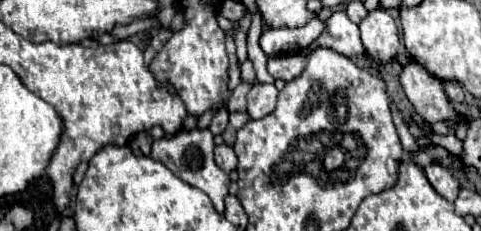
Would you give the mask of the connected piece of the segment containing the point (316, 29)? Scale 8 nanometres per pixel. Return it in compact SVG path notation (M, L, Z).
M315 17L311 23L307 23L305 27L297 27L297 29L269 29L263 33L263 37L259 39L261 43L269 43L267 47L261 45L261 49L265 51L265 55L269 57L277 57L277 55L295 55L299 53L303 47L311 45L321 33L323 33L325 25L319 21L319 17Z

